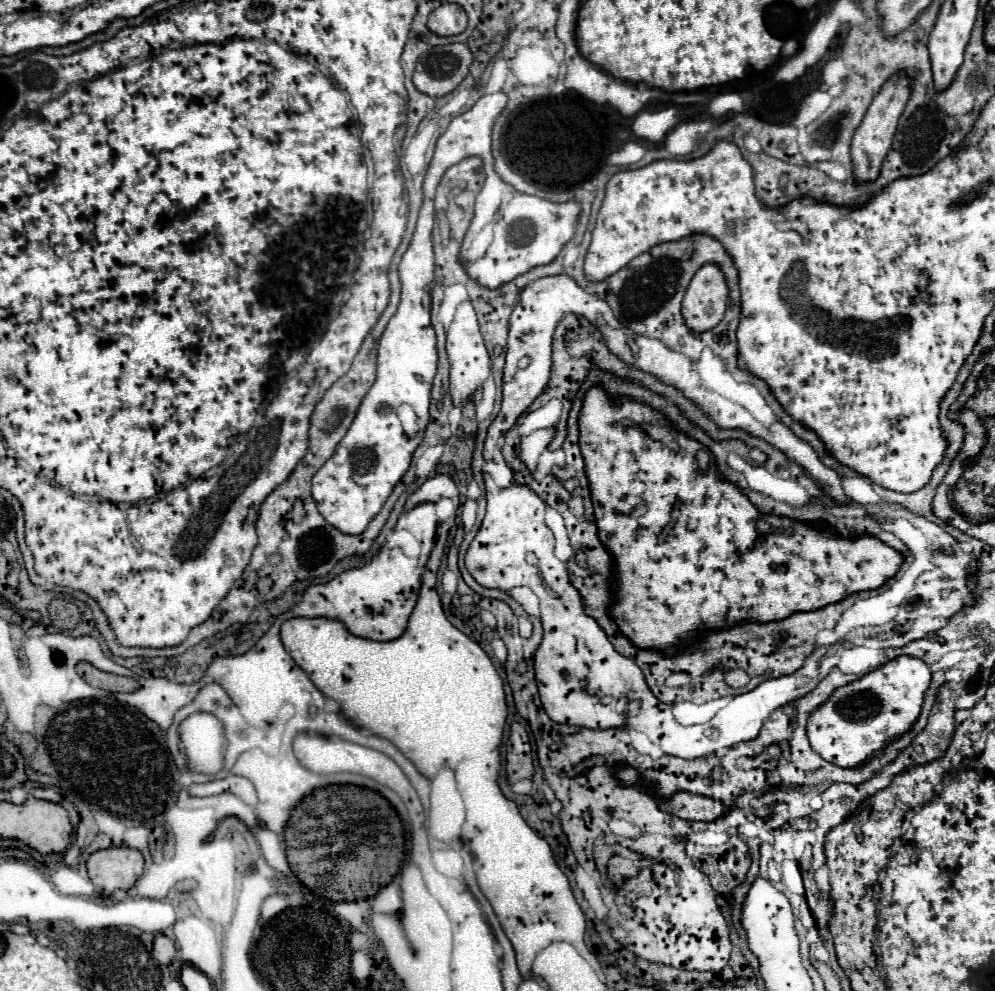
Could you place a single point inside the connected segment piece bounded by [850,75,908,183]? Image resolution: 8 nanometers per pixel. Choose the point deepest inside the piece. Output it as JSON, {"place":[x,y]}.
{"place":[873,138]}

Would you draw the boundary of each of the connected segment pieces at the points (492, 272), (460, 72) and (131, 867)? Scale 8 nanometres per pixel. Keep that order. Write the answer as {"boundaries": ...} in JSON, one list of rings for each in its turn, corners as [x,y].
{"boundaries":[[[[486,171],[484,187],[476,199],[474,219],[460,247],[460,263],[470,279],[486,289],[498,289],[518,275],[554,261],[572,239],[578,215],[578,201],[552,203],[548,199],[524,195],[508,187],[502,179],[496,181],[496,171]]],[[[466,43],[432,47],[430,51],[422,53],[416,63],[414,85],[418,91],[430,97],[448,95],[468,75],[472,59],[474,57]]],[[[110,847],[90,855],[88,877],[94,883],[96,897],[112,897],[114,891],[130,891],[142,875],[144,857],[136,849]]]]}

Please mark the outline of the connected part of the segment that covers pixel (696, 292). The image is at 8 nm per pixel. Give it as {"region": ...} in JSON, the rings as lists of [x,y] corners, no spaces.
{"region":[[[704,265],[688,285],[682,301],[682,317],[690,333],[704,333],[714,329],[726,311],[728,285],[720,267]]]}

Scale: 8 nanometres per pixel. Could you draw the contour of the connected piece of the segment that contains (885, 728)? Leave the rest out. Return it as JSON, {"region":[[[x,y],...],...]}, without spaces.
{"region":[[[900,655],[876,671],[838,687],[828,701],[816,707],[806,723],[806,735],[812,749],[838,767],[856,767],[890,739],[906,733],[922,711],[924,693],[930,685],[930,667],[910,655]]]}

